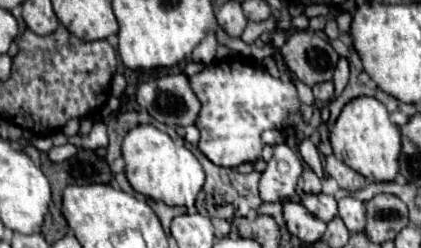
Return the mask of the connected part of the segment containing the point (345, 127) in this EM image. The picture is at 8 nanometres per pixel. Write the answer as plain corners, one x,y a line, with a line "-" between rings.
356,97
340,113
330,129
330,143
334,155
348,167
364,175
368,181
394,181
398,175
400,157
400,129
390,121
386,107
374,97

